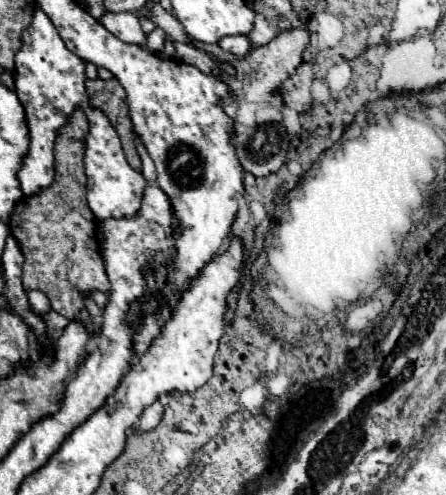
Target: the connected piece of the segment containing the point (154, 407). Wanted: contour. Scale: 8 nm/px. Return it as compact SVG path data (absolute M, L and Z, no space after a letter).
M157 400L155 404L151 404L151 406L143 412L143 416L139 418L137 428L139 428L139 430L143 430L143 432L153 430L153 428L161 422L161 418L163 418L163 410L165 410L165 406L163 406L159 400Z

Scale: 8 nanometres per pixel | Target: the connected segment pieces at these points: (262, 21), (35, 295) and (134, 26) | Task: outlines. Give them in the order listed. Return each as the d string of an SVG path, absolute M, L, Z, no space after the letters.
M256 14L254 29L247 35L252 49L259 48L269 43L279 31L276 22L268 21L262 14Z
M31 290L31 292L29 292L29 302L31 302L31 308L33 308L37 314L47 314L47 312L51 312L49 298L47 298L41 290Z
M107 12L101 18L101 24L121 42L129 42L129 44L137 44L137 46L145 46L147 38L145 32L141 30L139 18L131 12Z

